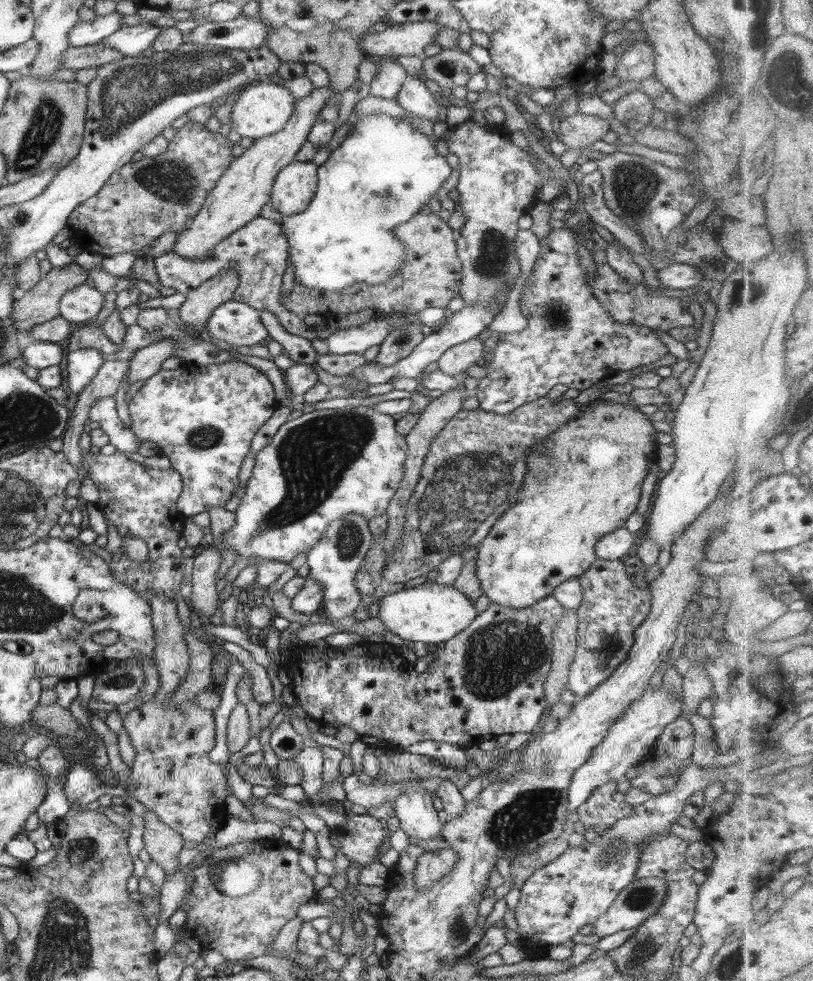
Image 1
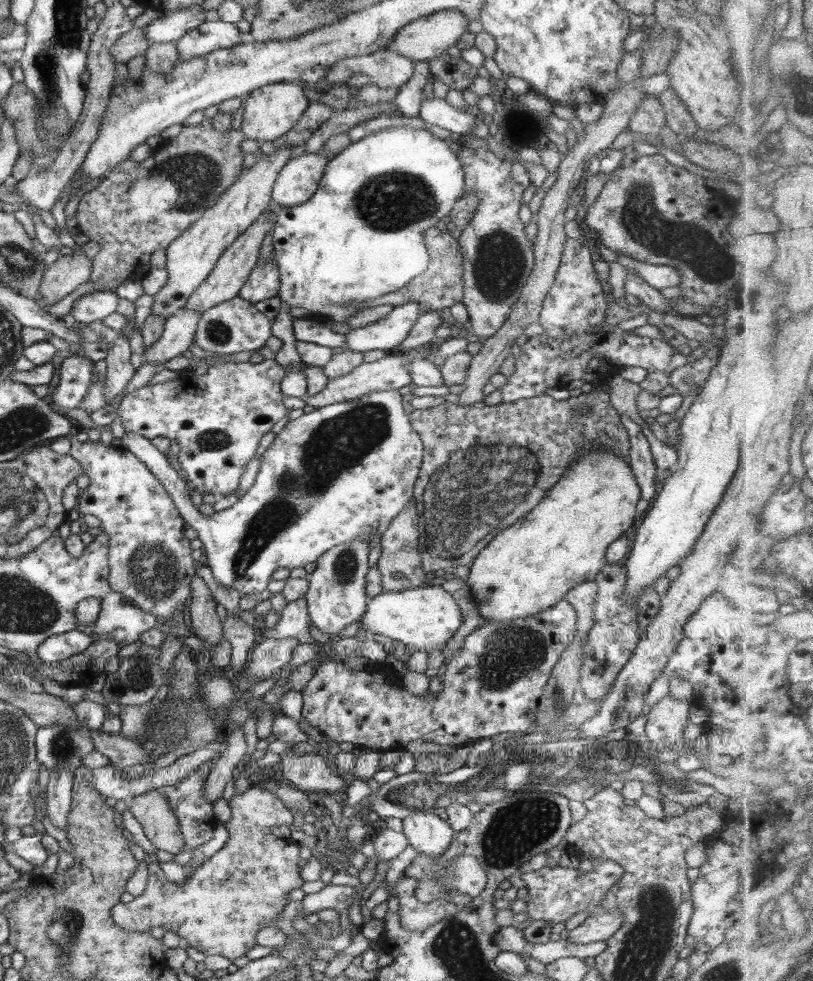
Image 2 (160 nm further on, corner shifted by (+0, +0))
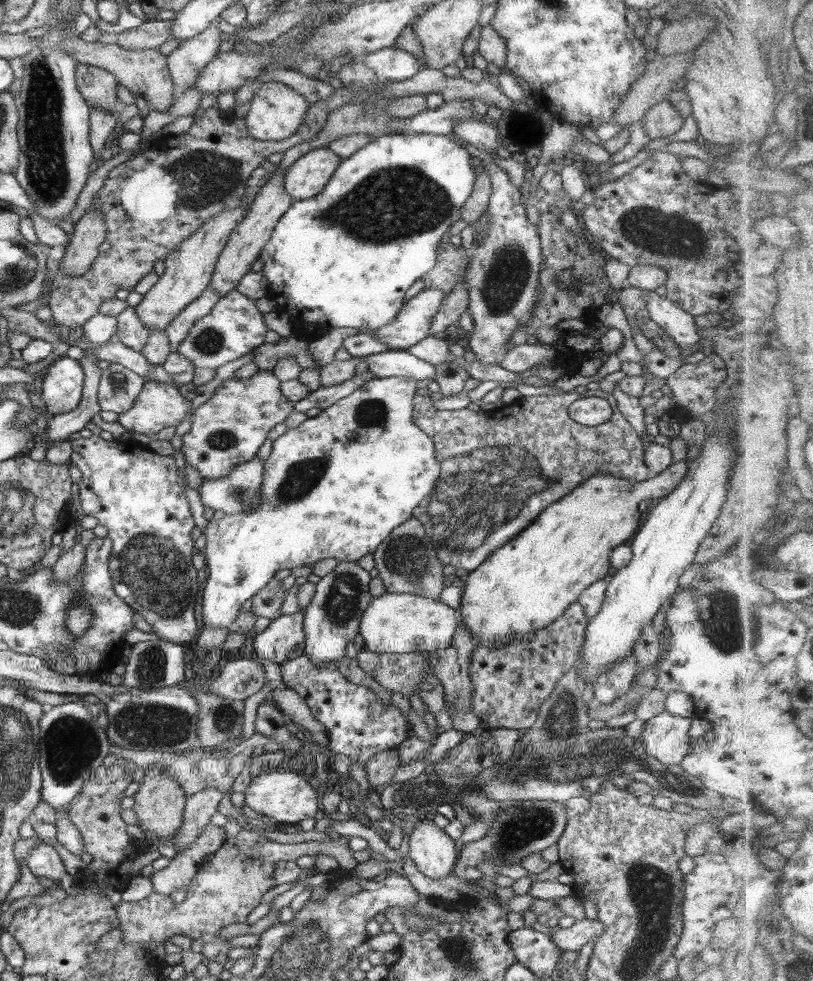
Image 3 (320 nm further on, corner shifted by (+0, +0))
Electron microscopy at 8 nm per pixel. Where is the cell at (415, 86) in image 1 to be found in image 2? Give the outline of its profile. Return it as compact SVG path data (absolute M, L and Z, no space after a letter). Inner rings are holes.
M434 96L422 101L418 116L427 124L438 125L461 139L470 134L475 125L475 111L451 106L446 99Z

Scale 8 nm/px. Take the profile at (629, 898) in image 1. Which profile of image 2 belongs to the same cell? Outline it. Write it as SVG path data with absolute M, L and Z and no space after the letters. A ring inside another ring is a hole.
M598 907L582 924L569 930L565 940L578 945L602 942L608 940L622 926L622 923L621 908L608 911Z

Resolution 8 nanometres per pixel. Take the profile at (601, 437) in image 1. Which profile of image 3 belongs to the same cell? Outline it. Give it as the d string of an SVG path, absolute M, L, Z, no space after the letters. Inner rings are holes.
M680 460L654 478L634 483L624 478L616 478L607 472L587 478L572 493L548 506L518 537L494 551L466 578L461 605L458 608L462 623L472 635L475 648L478 645L508 645L512 639L524 639L530 633L552 625L578 600L579 594L582 594L585 588L597 580L609 578L613 572L610 554L634 536L636 528L639 528L642 522L639 503L670 495L686 476L688 467L686 460Z

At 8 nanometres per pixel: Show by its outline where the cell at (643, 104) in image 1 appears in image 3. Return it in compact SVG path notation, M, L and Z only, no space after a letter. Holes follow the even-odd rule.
M663 98L656 106L644 113L640 123L645 126L647 135L651 139L665 138L682 128L684 118L670 101Z

